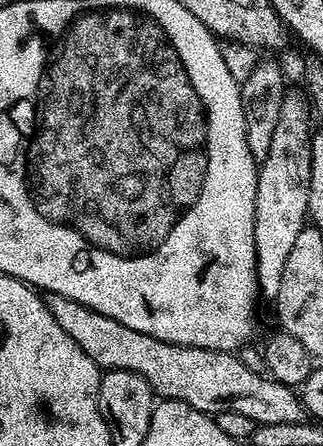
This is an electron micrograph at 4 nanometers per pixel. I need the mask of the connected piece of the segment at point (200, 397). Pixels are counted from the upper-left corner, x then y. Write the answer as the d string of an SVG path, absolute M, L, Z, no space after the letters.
M46 294L44 301L51 317L59 321L61 328L71 336L71 341L75 341L75 345L79 345L79 349L83 349L83 353L87 353L87 357L91 357L91 361L95 361L102 372L139 373L139 377L151 385L154 396L183 401L214 417L220 411L230 411L251 417L255 425L306 422L305 404L294 388L269 375L251 373L251 369L247 369L247 365L243 365L236 354L184 347L147 337L147 333L139 333L139 329L127 329L127 325L62 295Z

